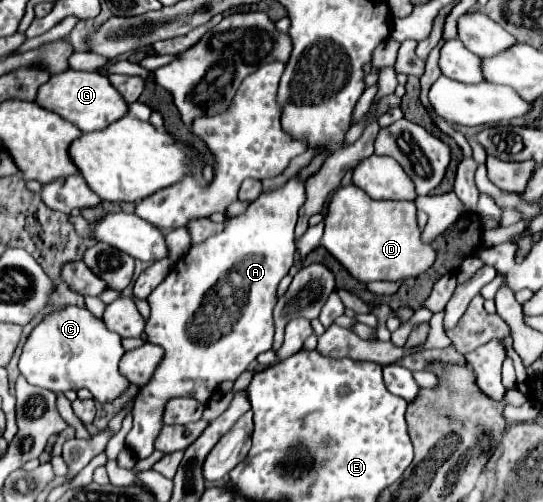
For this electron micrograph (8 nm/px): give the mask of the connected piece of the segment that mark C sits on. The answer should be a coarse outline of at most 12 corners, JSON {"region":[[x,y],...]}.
{"region":[[88,309],[44,315],[18,369],[54,393],[110,403],[124,347]]}

